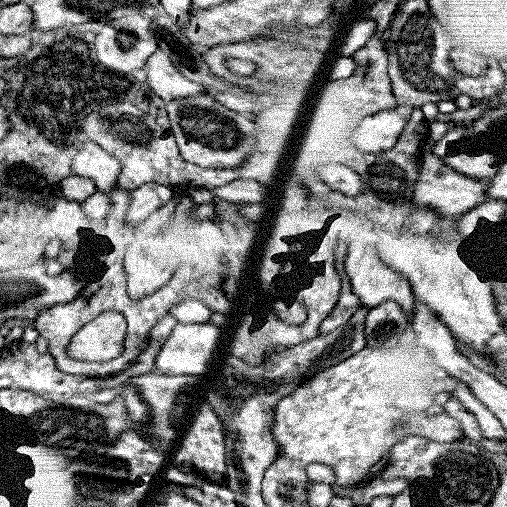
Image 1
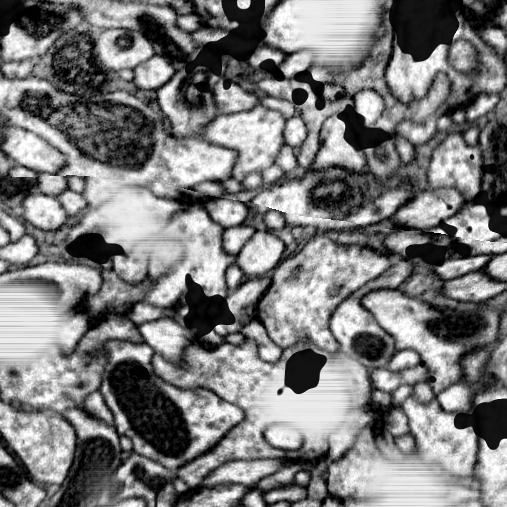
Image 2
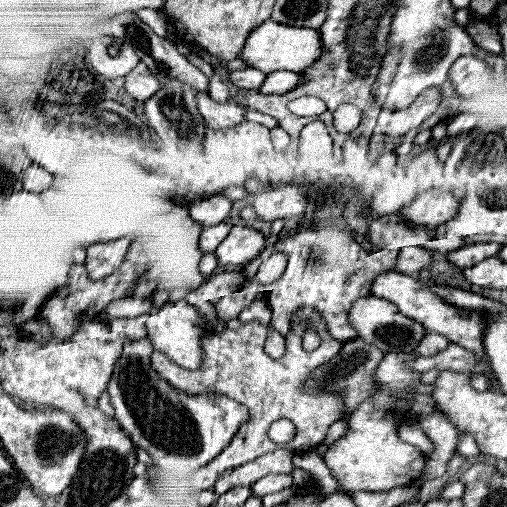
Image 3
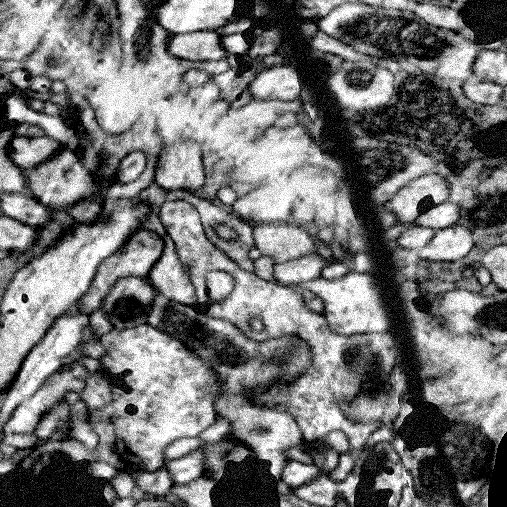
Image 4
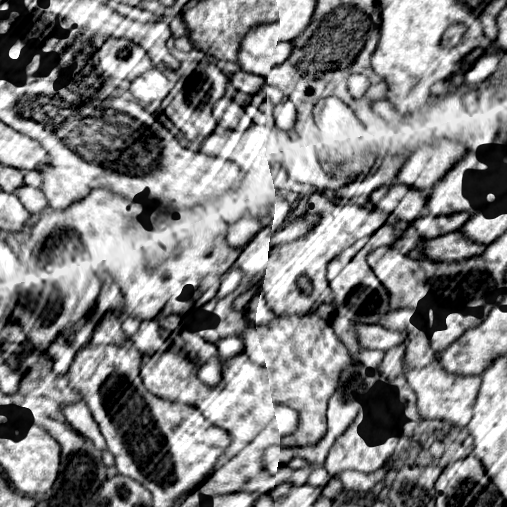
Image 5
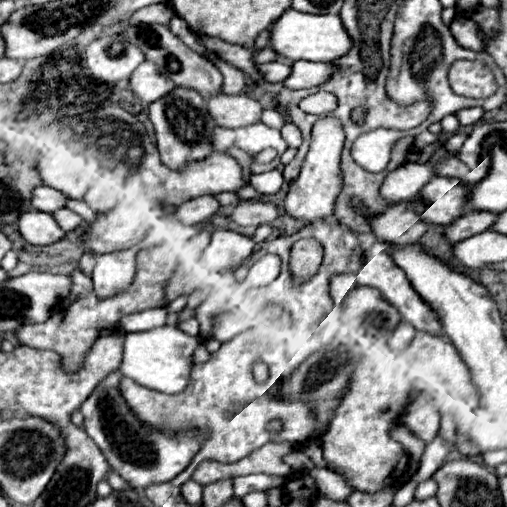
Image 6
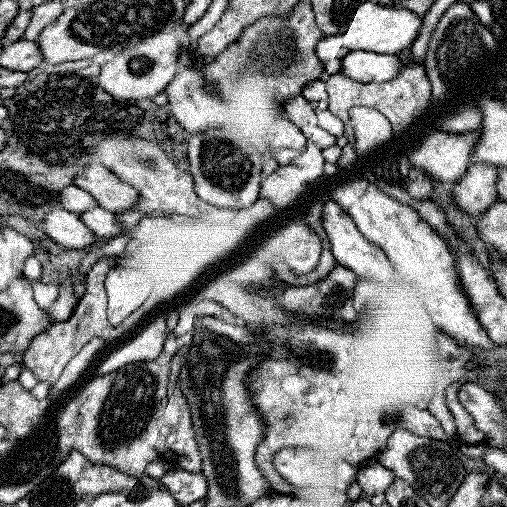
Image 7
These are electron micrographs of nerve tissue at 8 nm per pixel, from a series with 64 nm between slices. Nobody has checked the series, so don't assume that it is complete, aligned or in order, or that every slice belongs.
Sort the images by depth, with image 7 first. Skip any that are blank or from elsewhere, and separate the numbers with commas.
7, 1, 4, 6, 3, 2, 5

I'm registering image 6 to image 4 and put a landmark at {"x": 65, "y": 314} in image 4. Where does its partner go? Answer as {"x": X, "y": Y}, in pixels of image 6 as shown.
{"x": 438, "y": 324}

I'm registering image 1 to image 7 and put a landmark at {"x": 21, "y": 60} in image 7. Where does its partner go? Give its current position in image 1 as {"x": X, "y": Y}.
{"x": 20, "y": 22}

